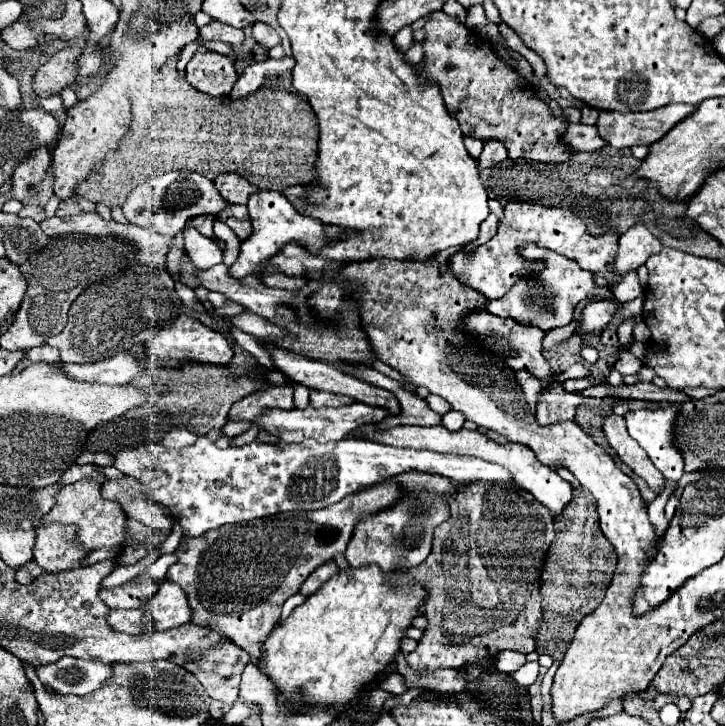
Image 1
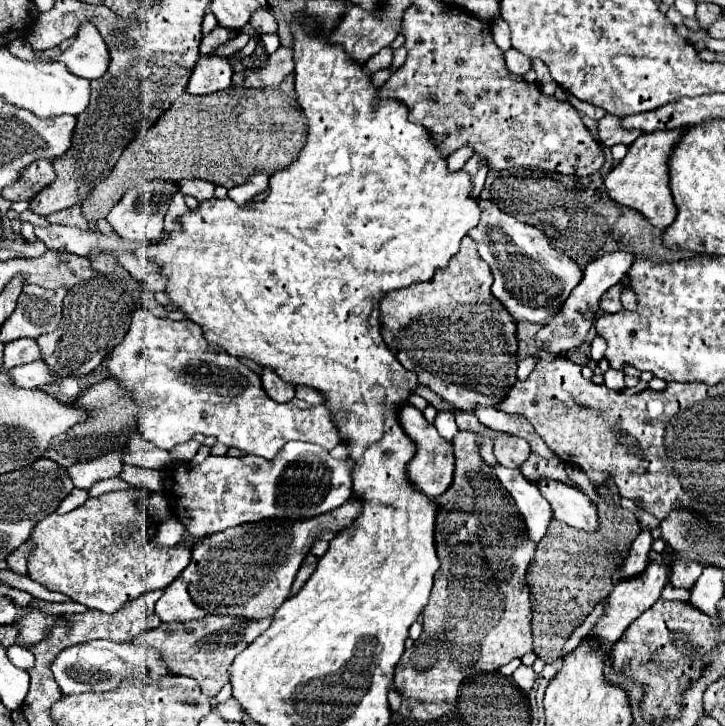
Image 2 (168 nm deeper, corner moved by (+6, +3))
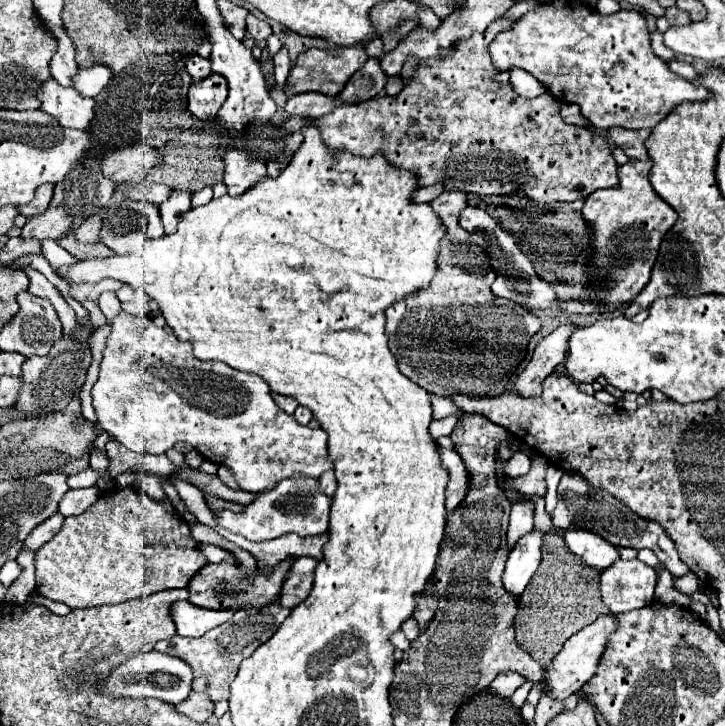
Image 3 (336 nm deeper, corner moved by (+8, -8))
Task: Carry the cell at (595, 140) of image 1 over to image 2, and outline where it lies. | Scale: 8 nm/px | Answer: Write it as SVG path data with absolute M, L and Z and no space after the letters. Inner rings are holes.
M606 114L600 122L598 122L598 132L596 132L596 140L606 146L612 148L616 144L632 144L632 140L636 140L642 132L624 132L624 128L620 126L618 118L612 114Z

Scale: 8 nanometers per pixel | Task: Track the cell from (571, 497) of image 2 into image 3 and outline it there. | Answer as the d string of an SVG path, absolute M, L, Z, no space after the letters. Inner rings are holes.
M572 527L572 531L564 531L564 539L570 551L598 573L606 571L616 559L620 559L616 547L598 535L588 535L588 531L576 531L576 527Z

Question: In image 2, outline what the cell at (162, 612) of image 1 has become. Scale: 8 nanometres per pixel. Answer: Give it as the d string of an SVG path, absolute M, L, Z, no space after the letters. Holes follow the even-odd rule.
M180 578L164 588L164 594L156 602L156 614L162 622L188 622L208 616L190 600L190 594L186 594L186 584Z

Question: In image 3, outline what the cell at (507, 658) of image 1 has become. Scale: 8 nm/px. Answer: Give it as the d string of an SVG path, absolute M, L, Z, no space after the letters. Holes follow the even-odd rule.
M500 673L492 683L490 689L498 695L498 697L512 697L514 691L524 683L524 677L518 673Z

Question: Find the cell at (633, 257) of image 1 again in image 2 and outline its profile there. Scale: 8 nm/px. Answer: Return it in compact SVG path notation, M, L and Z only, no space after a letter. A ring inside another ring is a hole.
M606 252L598 258L594 258L590 264L586 264L584 268L584 278L582 284L578 284L578 288L574 288L568 296L568 300L562 304L560 312L554 316L554 320L550 320L538 334L536 334L536 344L542 350L554 352L554 354L566 354L574 348L580 348L586 342L586 336L594 324L594 314L600 312L598 308L598 300L602 296L602 292L606 292L610 286L618 284L626 272L630 270L630 266L634 264L634 254L632 252Z

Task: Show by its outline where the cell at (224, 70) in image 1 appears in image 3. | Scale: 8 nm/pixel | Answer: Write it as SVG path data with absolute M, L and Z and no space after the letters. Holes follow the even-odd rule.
M216 73L200 83L192 83L188 91L188 111L196 119L214 119L226 99L226 85L224 77Z

